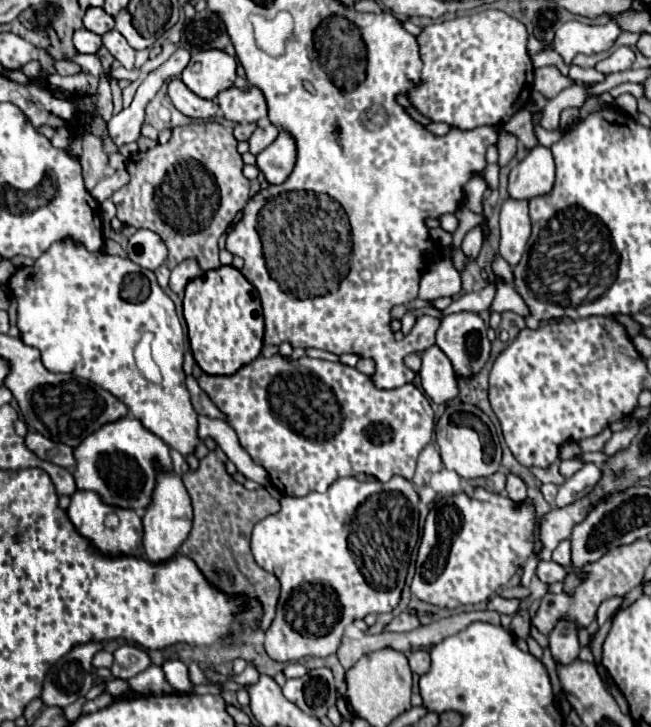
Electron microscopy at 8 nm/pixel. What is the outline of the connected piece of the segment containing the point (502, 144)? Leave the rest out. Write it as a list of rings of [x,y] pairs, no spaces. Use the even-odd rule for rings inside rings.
[[[501,132],[499,136],[499,166],[509,164],[509,160],[515,156],[515,148],[517,148],[517,138],[511,136],[509,132]]]

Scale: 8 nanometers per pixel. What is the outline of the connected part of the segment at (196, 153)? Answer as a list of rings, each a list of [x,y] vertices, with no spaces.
[[[213,120],[177,126],[173,128],[167,144],[157,144],[147,152],[133,154],[127,162],[127,172],[131,182],[111,196],[117,206],[117,218],[127,226],[147,228],[159,234],[169,248],[169,270],[189,258],[197,260],[203,272],[219,268],[219,236],[249,200],[249,180],[243,176],[243,160],[237,152],[237,140],[233,138],[231,130]]]

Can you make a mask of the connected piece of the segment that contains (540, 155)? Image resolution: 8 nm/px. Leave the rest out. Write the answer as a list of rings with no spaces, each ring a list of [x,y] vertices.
[[[537,144],[509,174],[509,196],[529,200],[547,194],[555,182],[555,160],[547,146]]]

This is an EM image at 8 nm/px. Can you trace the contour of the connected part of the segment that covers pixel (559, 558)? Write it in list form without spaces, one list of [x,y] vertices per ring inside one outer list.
[[[563,540],[555,550],[553,550],[553,560],[561,566],[569,566],[569,560],[571,560],[571,546],[569,546],[569,540]]]

